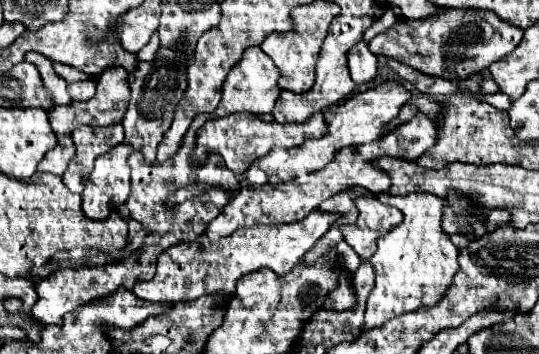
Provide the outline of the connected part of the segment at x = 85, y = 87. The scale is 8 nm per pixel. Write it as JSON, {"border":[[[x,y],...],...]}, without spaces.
{"border":[[[83,80],[83,82],[73,82],[67,86],[69,96],[73,100],[89,100],[95,92],[95,80]]]}

